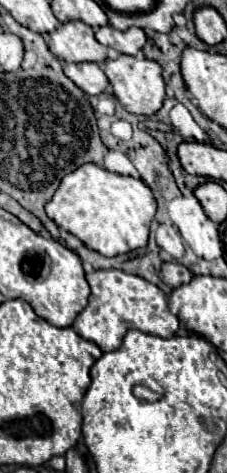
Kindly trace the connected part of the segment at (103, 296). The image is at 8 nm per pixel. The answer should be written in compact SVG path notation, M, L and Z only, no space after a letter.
M119 269L87 271L87 283L91 287L91 297L87 307L73 321L73 329L77 335L99 345L101 351L115 351L129 329L157 337L173 337L177 333L179 321L169 311L165 293L157 285Z

